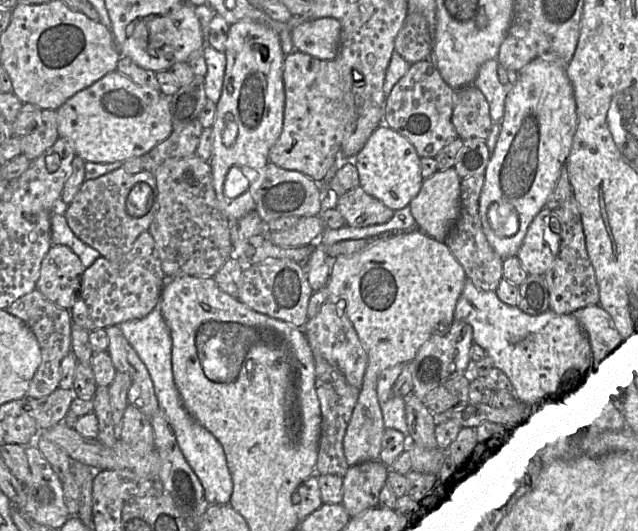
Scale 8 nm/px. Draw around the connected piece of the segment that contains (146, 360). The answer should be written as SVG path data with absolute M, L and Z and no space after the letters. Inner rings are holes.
M160 305L144 318L126 321L117 326L146 366L153 382L159 410L164 413L184 458L199 478L209 505L230 504L233 481L224 450L216 438L187 412L174 384L171 364L172 342Z

